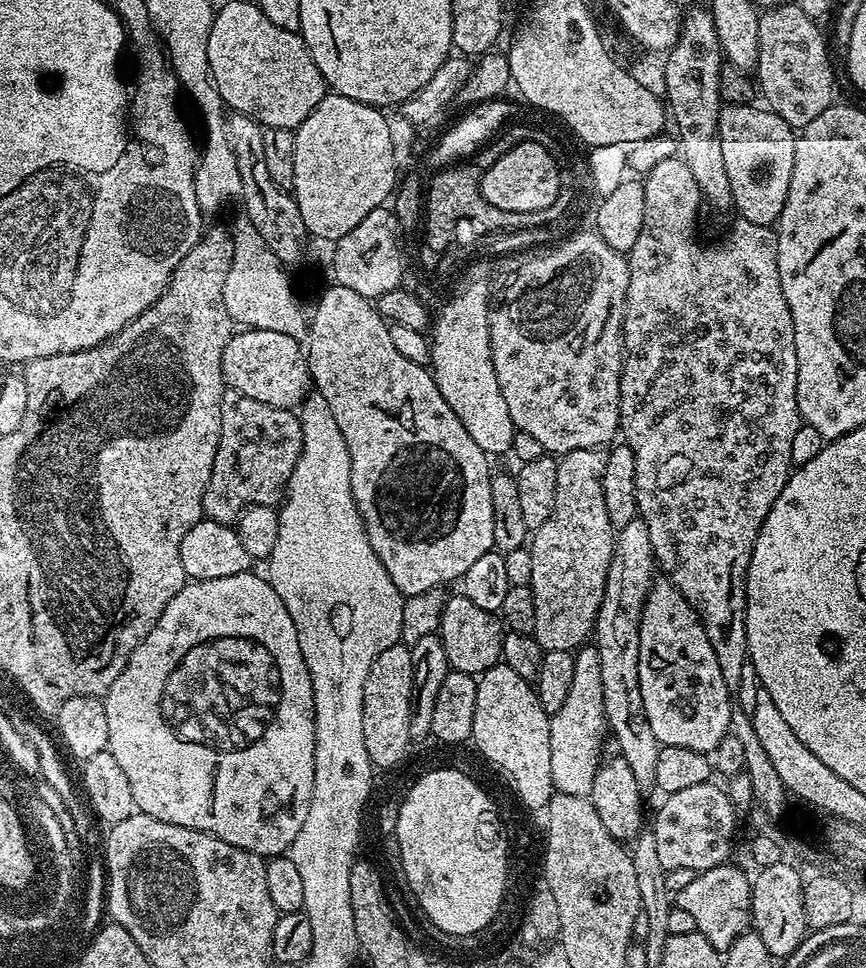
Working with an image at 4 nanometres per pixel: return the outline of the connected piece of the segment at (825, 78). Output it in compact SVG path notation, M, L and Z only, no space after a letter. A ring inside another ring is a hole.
M782 2L776 8L760 12L758 26L758 62L754 69L755 79L758 81L759 95L764 95L763 103L771 111L776 112L793 130L805 128L822 110L826 110L834 102L832 96L836 92L836 76L832 73L832 64L828 61L828 44L820 33L815 19L807 16L799 3Z

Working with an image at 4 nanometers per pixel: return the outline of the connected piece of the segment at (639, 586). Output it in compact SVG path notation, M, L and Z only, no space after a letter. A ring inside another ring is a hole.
M637 516L617 531L615 550L610 570L607 571L606 590L603 591L593 635L601 663L603 710L607 716L609 731L618 744L617 753L629 763L640 791L645 794L656 785L655 769L662 747L654 738L654 732L646 718L638 679L642 610L655 580L655 552L650 542L649 527Z

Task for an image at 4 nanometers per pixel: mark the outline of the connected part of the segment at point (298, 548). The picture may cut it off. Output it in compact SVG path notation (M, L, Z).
M345 451L345 452L344 452L344 456L300 456L300 457L299 457L299 458L298 458L298 462L297 462L297 463L296 463L296 465L295 465L295 466L294 466L294 474L293 474L293 475L292 475L292 477L291 477L291 478L290 478L290 482L289 482L289 483L288 483L288 491L287 491L287 496L286 496L286 499L285 499L285 500L284 500L284 501L283 501L283 503L281 503L281 504L280 504L280 505L279 505L279 508L278 508L278 511L279 511L279 514L280 514L280 533L279 533L279 534L278 534L278 542L274 542L274 554L270 554L270 555L269 555L269 556L268 556L268 559L267 559L267 561L266 561L266 567L268 567L268 572L267 572L267 571L266 571L266 579L267 579L267 581L268 581L268 583L269 583L269 584L271 584L271 585L272 585L272 589L274 589L274 590L275 590L275 592L276 592L276 593L277 593L277 594L278 594L278 598L282 598L282 602L283 602L283 603L284 603L284 605L285 605L285 606L286 606L286 610L287 610L287 611L288 611L288 613L289 613L289 614L290 614L290 618L294 618L294 626L295 626L295 627L296 627L296 629L297 629L297 630L298 630L298 642L299 642L299 643L300 643L300 645L301 645L301 646L302 646L302 658L303 658L303 659L304 659L304 661L305 661L305 662L306 662L306 670L307 670L307 671L308 671L308 672L309 672L309 671L310 671L310 669L312 669L312 668L360 668L360 664L368 664L368 665L369 665L369 666L374 666L374 658L378 658L378 654L382 654L382 650L387 650L387 648L389 648L389 646L394 646L394 645L395 645L395 644L399 644L399 643L401 643L401 638L400 638L400 631L401 631L401 630L402 630L402 606L403 606L403 605L404 605L404 601L405 601L405 599L406 599L406 597L404 597L404 595L403 595L403 594L402 594L402 593L400 593L400 591L399 591L399 590L398 590L398 586L394 586L394 582L392 582L392 581L391 581L391 580L390 580L390 574L388 574L388 573L387 573L387 572L386 572L386 566L382 566L382 562L381 562L381 561L380 561L380 559L379 559L379 558L378 558L378 556L377 556L377 555L376 555L376 554L374 554L374 546L370 546L370 538L369 538L369 537L368 537L368 535L367 535L367 534L366 534L366 526L365 526L365 525L364 525L364 520L363 520L363 519L362 519L362 517L361 517L361 516L360 516L360 511L359 511L359 510L358 510L358 506L357 506L357 505L356 505L356 502L355 502L355 500L354 500L354 494L353 494L353 493L352 493L352 486L351 486L351 484L350 484L350 456L346 456L346 451Z

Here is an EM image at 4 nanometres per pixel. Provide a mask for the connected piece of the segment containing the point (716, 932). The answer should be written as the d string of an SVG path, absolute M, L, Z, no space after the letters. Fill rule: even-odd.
M735 863L719 864L705 872L697 872L694 882L686 886L686 890L675 893L675 907L686 910L697 922L697 932L701 932L715 948L727 950L743 932L753 927L752 918L752 880L740 868L735 868Z

